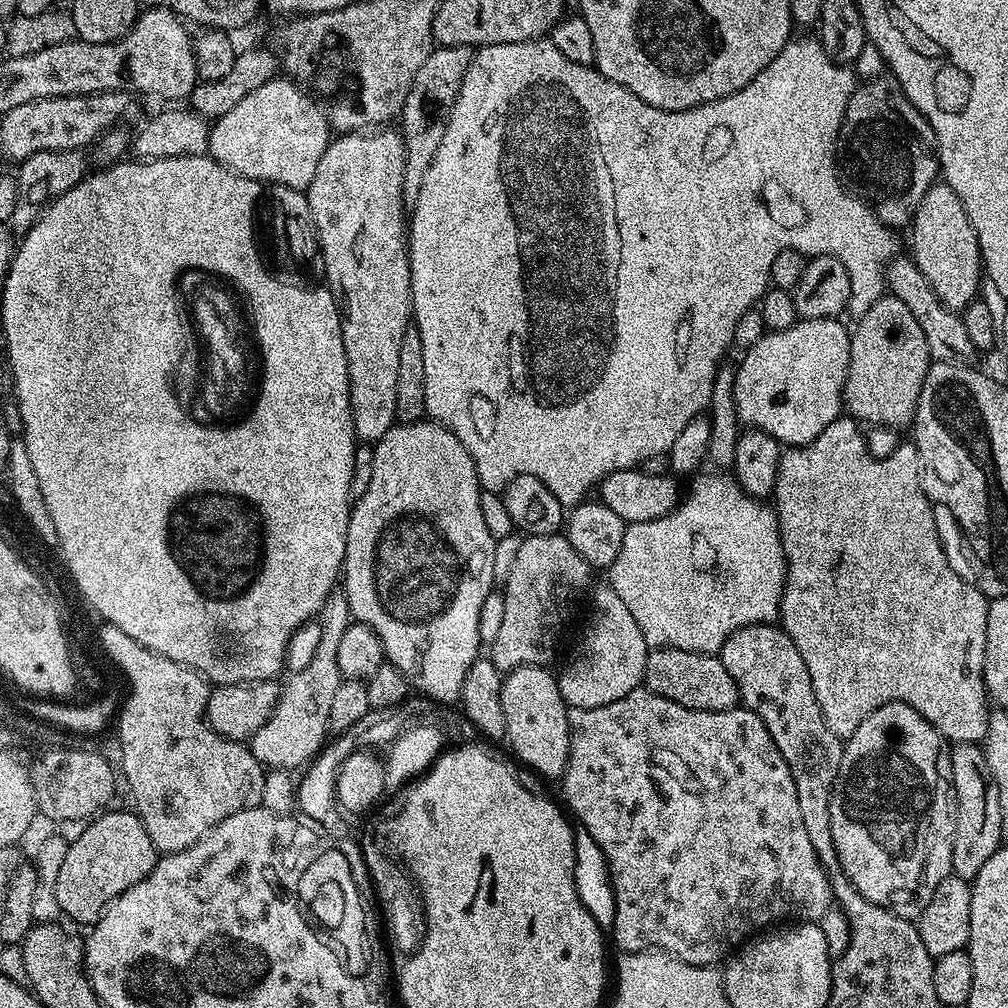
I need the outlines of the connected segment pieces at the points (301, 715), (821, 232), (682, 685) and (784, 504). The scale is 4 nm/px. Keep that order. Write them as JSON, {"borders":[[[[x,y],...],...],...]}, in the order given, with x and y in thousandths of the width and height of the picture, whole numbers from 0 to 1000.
{"borders":[[[[330,586],[323,593],[315,608],[315,618],[318,633],[313,642],[312,653],[308,654],[303,664],[286,671],[286,680],[281,680],[278,695],[272,700],[268,712],[250,729],[250,747],[263,763],[293,764],[294,761],[297,763],[305,759],[321,741],[321,729],[326,729],[327,695],[331,693],[339,674],[335,665],[335,640],[339,637],[339,629],[345,620],[350,618],[349,606],[340,586]]],[[[543,39],[523,40],[513,44],[491,44],[475,49],[469,55],[466,65],[458,77],[458,85],[454,89],[454,97],[448,106],[448,112],[444,114],[444,124],[442,133],[438,133],[438,145],[435,145],[435,153],[431,153],[431,161],[427,161],[427,169],[423,169],[423,178],[419,181],[419,188],[415,188],[413,205],[407,210],[407,225],[404,227],[405,235],[405,259],[409,269],[409,313],[411,314],[411,323],[419,335],[419,363],[423,363],[423,410],[432,420],[439,425],[446,426],[462,442],[466,454],[472,463],[472,469],[476,475],[476,483],[481,488],[496,488],[514,470],[530,470],[530,474],[538,474],[542,482],[561,502],[570,502],[580,495],[583,487],[590,485],[599,473],[613,466],[622,464],[634,465],[645,454],[654,448],[662,448],[663,444],[677,431],[681,424],[681,419],[685,419],[690,413],[695,412],[701,406],[704,399],[706,385],[704,379],[704,367],[702,361],[694,361],[694,353],[685,353],[679,355],[679,343],[685,331],[683,327],[688,327],[694,323],[694,317],[708,317],[710,321],[724,321],[728,315],[736,315],[741,310],[747,309],[748,303],[754,295],[762,289],[764,285],[764,275],[766,272],[766,261],[772,252],[781,246],[789,246],[791,250],[796,251],[798,255],[808,254],[826,254],[839,264],[843,272],[843,300],[840,304],[842,311],[846,310],[846,314],[852,315],[867,304],[874,294],[879,290],[879,271],[882,262],[885,261],[890,253],[889,238],[886,227],[881,226],[872,218],[857,199],[852,198],[846,190],[842,190],[832,170],[831,156],[829,153],[829,140],[833,137],[833,126],[835,117],[839,113],[839,105],[843,97],[848,93],[851,86],[851,80],[848,71],[844,66],[836,63],[830,63],[819,54],[819,50],[814,46],[813,39],[790,40],[783,39],[782,45],[772,53],[768,62],[754,70],[743,83],[736,85],[728,93],[720,97],[712,97],[708,101],[694,103],[691,107],[682,107],[676,111],[662,111],[656,107],[645,105],[633,97],[633,93],[625,93],[621,85],[613,85],[613,81],[605,81],[596,71],[591,70],[590,66],[582,67],[573,65],[573,62],[565,62],[565,58],[561,58]]],[[[649,643],[641,653],[638,682],[660,690],[685,704],[720,704],[734,698],[732,681],[716,661],[713,650],[700,647],[682,647],[672,643]]],[[[834,412],[833,416],[823,419],[802,440],[782,442],[775,447],[770,471],[768,489],[768,507],[774,523],[774,537],[778,547],[778,556],[782,560],[782,568],[778,574],[778,584],[774,594],[773,622],[792,641],[792,649],[796,649],[796,657],[800,657],[800,665],[804,665],[804,673],[808,681],[808,688],[812,692],[812,700],[815,704],[815,712],[828,730],[840,732],[855,720],[855,716],[871,700],[879,700],[883,696],[899,696],[927,720],[938,735],[949,738],[972,738],[980,729],[982,717],[982,691],[976,679],[976,650],[978,649],[978,613],[980,612],[981,592],[977,591],[963,574],[955,575],[948,568],[946,561],[940,557],[940,548],[933,537],[933,528],[929,525],[927,501],[917,488],[917,478],[913,475],[913,451],[908,439],[893,438],[881,453],[867,453],[861,448],[861,438],[858,430],[853,430],[854,422],[842,412]]]]}

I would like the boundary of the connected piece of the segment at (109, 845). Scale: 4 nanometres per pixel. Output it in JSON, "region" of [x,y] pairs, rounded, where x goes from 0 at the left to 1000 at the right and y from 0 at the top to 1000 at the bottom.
{"region":[[[111,805],[88,813],[80,820],[84,821],[76,827],[75,834],[68,836],[62,863],[58,863],[56,890],[61,906],[84,919],[94,917],[111,894],[129,883],[129,879],[141,875],[157,852],[153,835],[149,835],[149,827],[145,827],[145,819],[141,819],[134,805]]]}

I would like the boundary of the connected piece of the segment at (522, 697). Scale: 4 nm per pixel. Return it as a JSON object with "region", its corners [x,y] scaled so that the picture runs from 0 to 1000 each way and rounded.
{"region":[[[517,659],[499,672],[498,708],[502,708],[502,738],[524,762],[536,770],[559,771],[565,748],[563,699],[556,688],[556,676],[535,659]]]}

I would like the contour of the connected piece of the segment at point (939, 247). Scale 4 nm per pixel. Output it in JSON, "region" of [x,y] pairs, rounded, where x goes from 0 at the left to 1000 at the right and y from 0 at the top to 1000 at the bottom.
{"region":[[[936,181],[926,183],[915,196],[911,208],[905,213],[905,250],[903,257],[919,272],[919,280],[942,308],[955,308],[969,297],[974,282],[974,259],[966,224],[946,188]]]}

